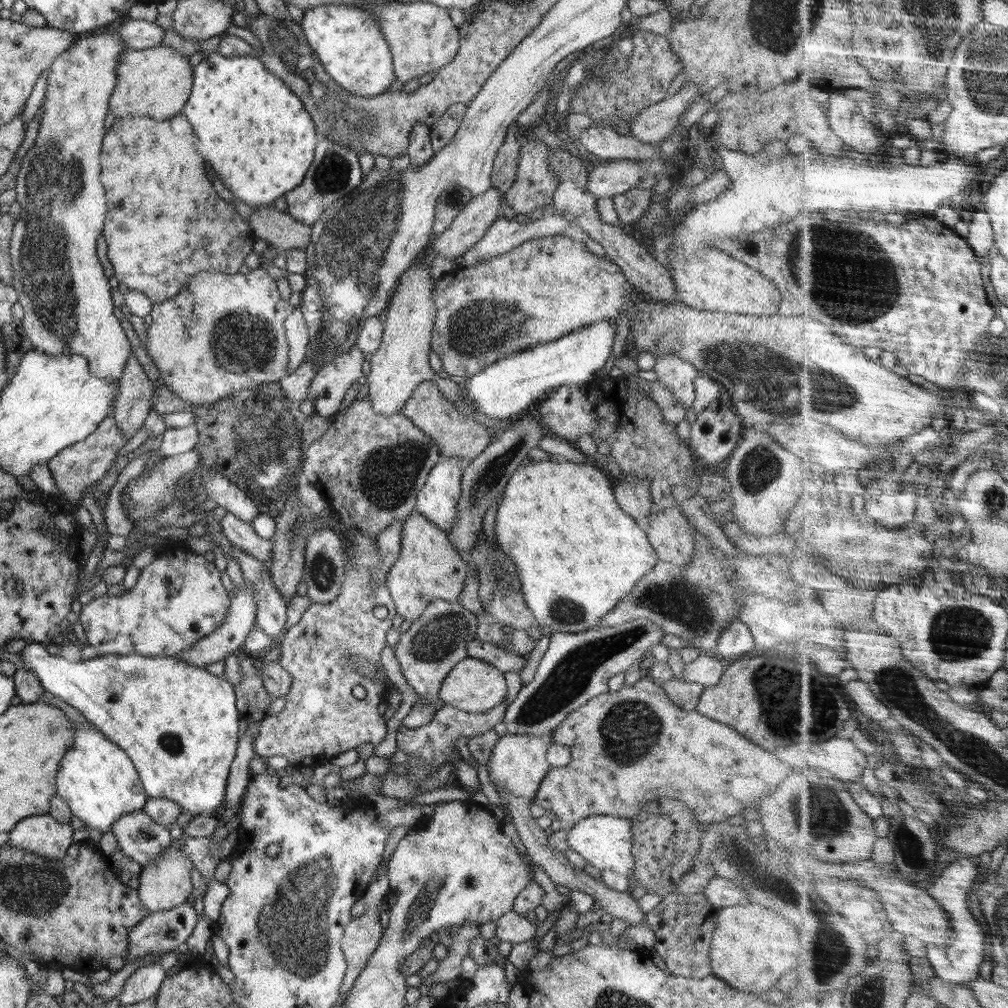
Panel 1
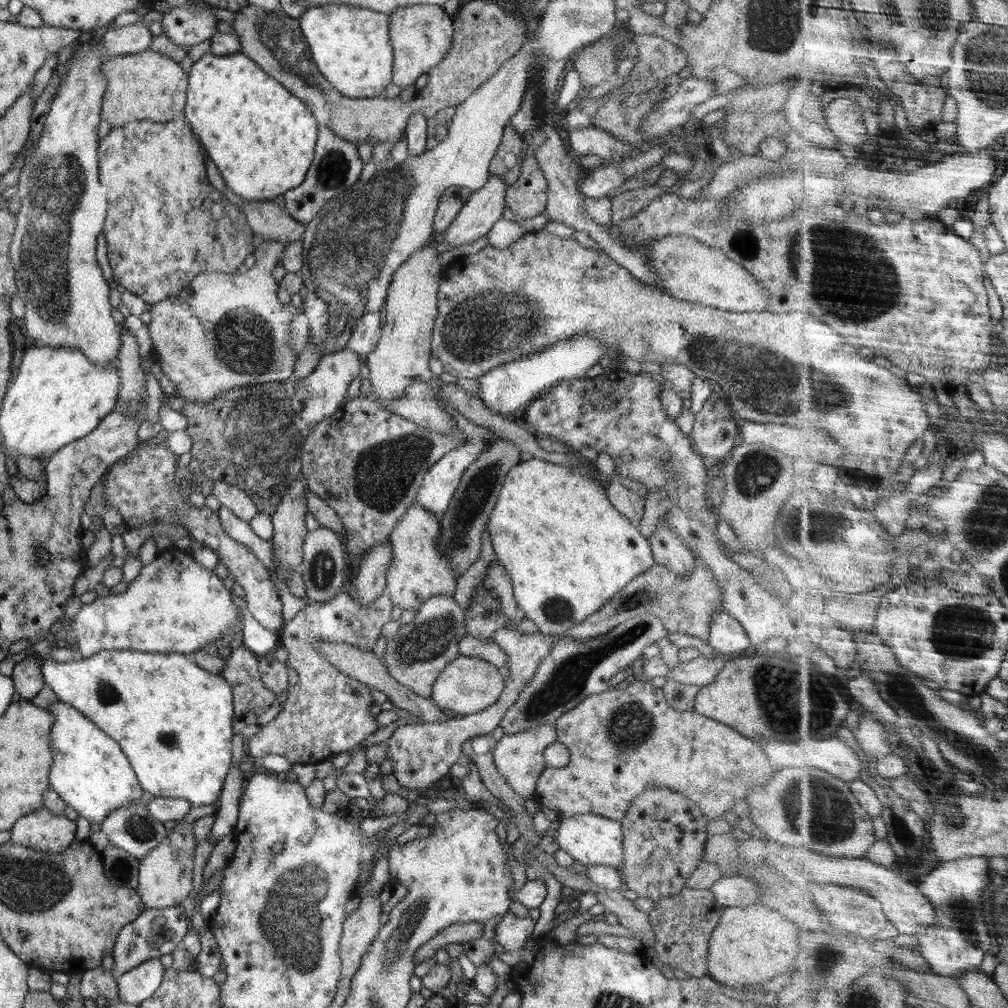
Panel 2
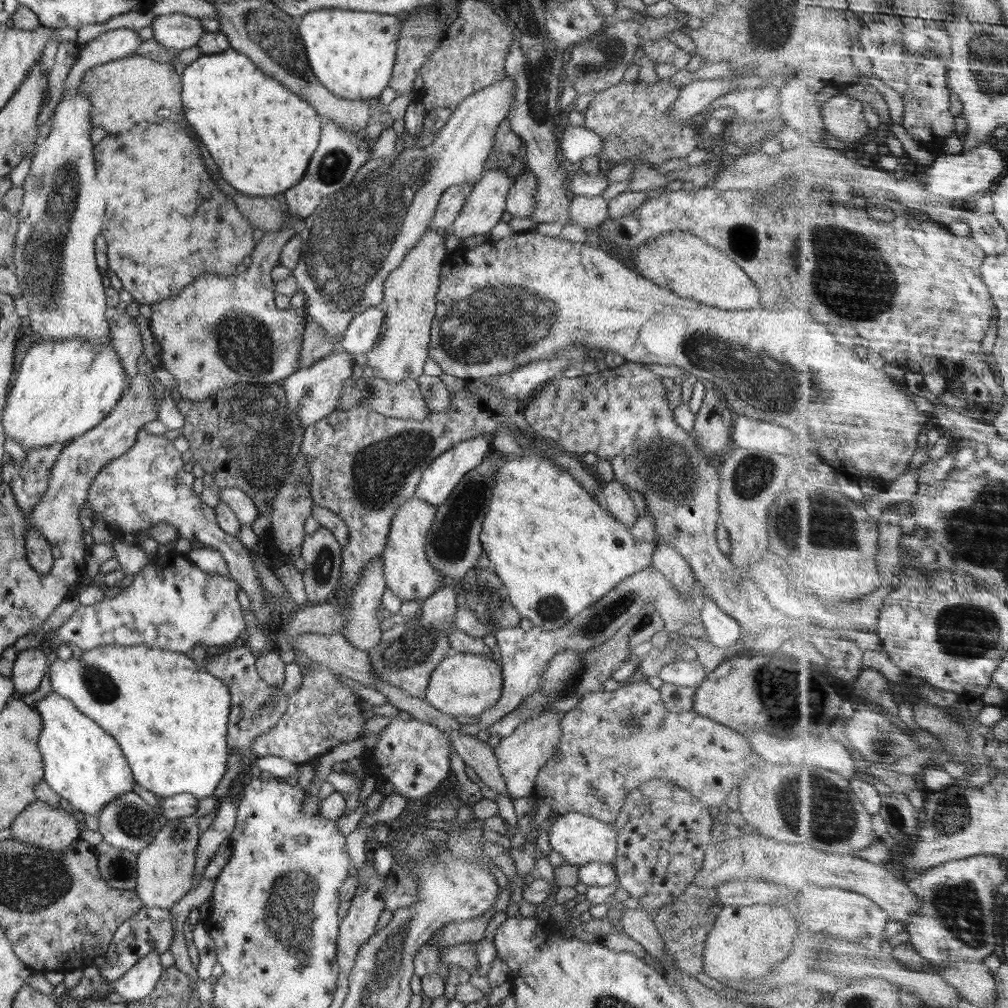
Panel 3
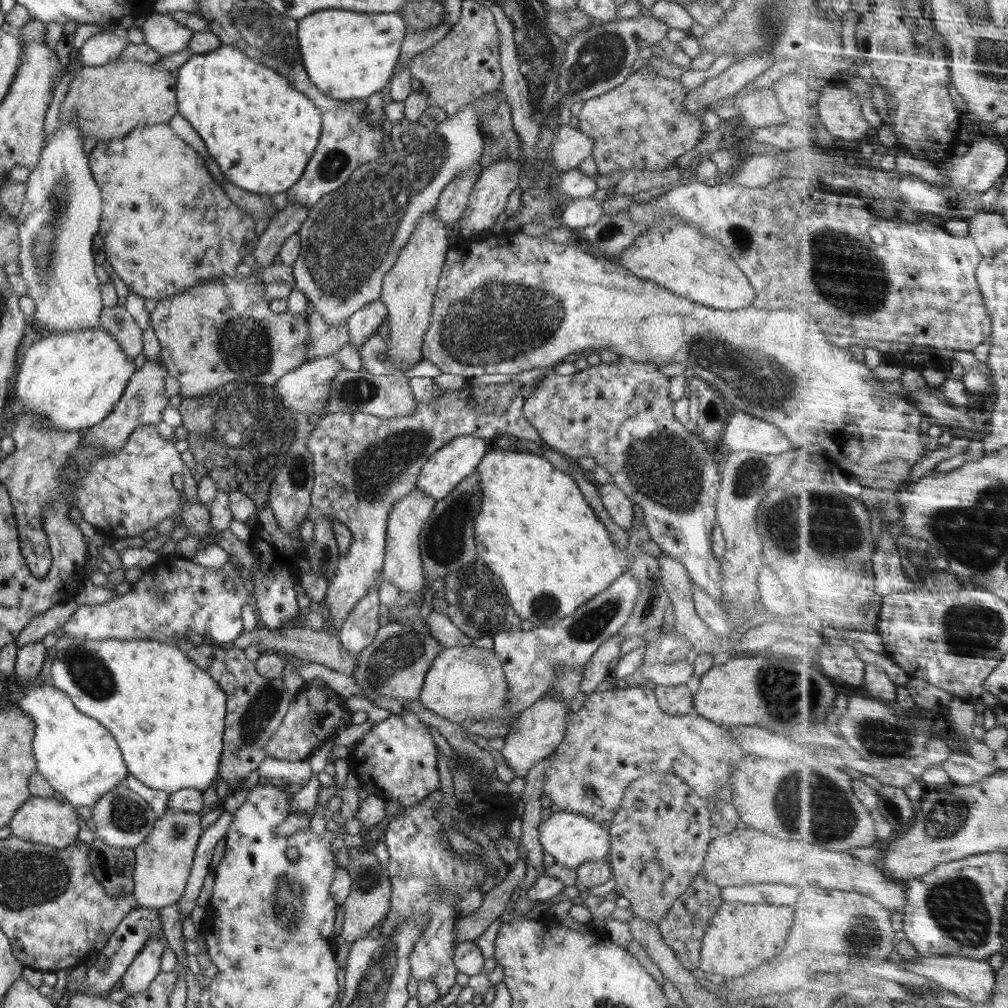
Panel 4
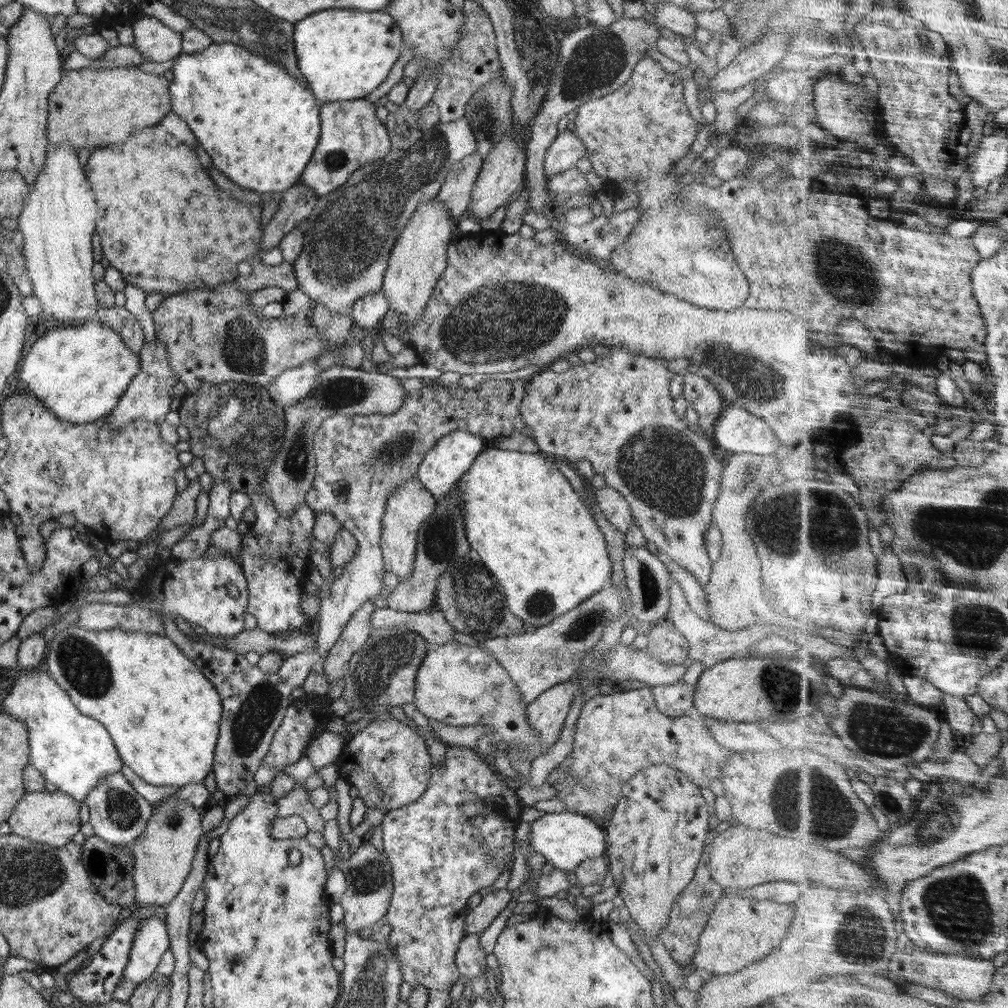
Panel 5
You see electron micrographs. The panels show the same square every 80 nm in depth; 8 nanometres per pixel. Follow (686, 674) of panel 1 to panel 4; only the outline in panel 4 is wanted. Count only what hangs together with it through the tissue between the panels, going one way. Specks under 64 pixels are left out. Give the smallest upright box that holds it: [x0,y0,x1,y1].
[640,661,694,686]

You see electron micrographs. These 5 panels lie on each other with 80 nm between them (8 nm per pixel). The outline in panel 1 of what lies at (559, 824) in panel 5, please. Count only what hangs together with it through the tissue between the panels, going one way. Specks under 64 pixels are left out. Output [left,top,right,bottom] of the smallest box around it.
[566,815,635,877]

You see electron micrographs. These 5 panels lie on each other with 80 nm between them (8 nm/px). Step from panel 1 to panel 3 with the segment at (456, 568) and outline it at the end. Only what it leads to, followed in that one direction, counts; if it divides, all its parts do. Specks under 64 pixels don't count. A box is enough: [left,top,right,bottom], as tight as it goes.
[382,497,448,602]

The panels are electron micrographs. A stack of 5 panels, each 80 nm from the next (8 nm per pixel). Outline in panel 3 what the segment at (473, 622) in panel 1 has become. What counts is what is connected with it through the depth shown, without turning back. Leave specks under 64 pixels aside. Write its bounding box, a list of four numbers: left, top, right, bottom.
[367,584,456,698]

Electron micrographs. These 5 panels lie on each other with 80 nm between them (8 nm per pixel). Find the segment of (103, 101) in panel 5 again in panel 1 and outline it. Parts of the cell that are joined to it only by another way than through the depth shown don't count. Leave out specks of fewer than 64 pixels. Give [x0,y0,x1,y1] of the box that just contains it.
[108,44,194,121]

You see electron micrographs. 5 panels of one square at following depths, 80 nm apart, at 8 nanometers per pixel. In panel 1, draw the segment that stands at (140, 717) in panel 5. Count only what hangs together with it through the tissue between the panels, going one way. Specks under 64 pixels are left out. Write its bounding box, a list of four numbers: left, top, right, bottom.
[20,642,240,816]

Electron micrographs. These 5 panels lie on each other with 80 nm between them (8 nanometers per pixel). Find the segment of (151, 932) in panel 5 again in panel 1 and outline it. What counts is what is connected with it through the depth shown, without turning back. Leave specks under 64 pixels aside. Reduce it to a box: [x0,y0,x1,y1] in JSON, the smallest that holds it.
[117,964,168,1006]

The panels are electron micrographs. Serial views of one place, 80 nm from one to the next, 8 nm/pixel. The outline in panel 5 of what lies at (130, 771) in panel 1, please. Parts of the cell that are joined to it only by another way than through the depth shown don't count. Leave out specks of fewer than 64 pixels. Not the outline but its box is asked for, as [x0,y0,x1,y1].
[1,667,123,805]

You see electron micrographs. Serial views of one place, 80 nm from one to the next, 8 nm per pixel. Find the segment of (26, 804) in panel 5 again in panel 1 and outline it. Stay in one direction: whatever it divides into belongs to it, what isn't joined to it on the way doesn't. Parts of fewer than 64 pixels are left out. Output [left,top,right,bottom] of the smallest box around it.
[9,813,73,859]

